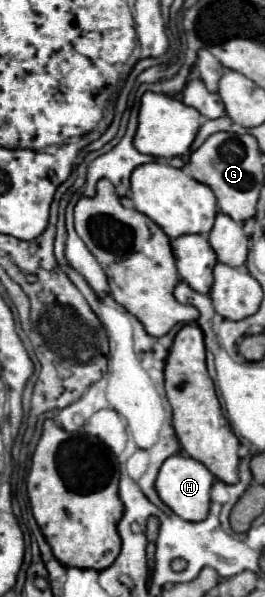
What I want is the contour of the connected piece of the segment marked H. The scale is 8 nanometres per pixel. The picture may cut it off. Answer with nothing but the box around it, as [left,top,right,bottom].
[156,454,214,522]

